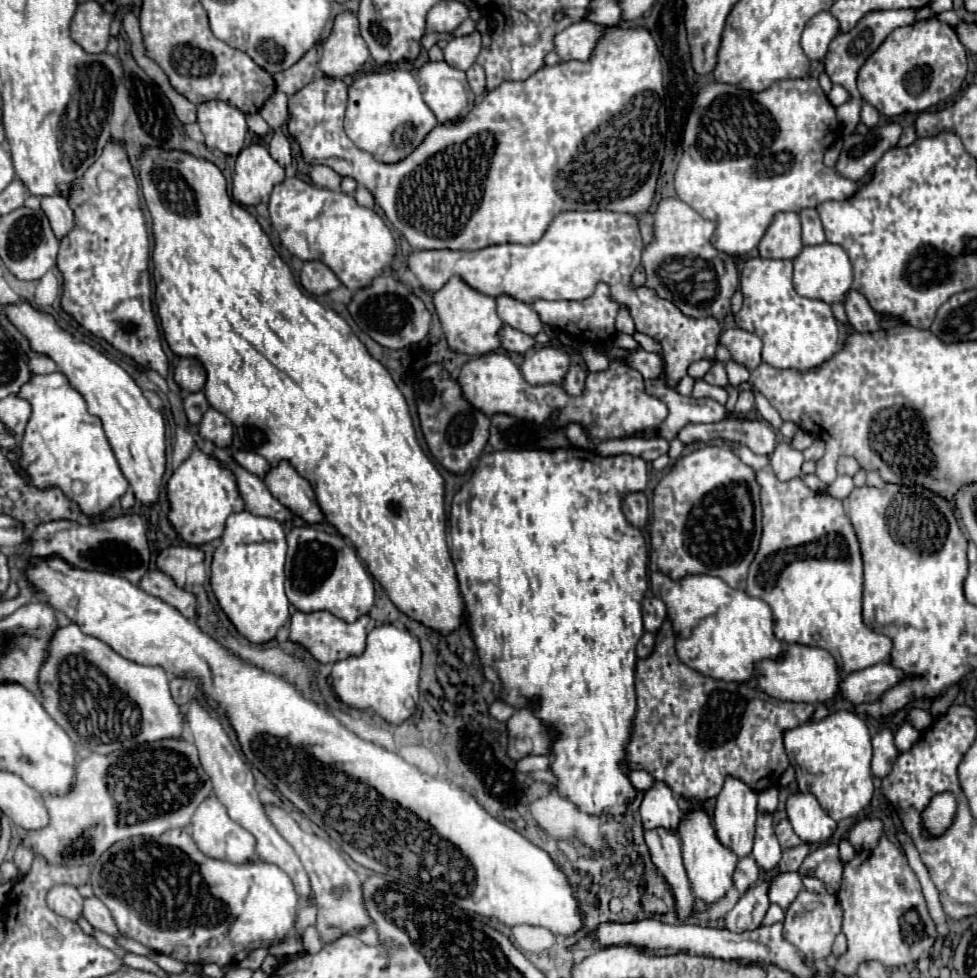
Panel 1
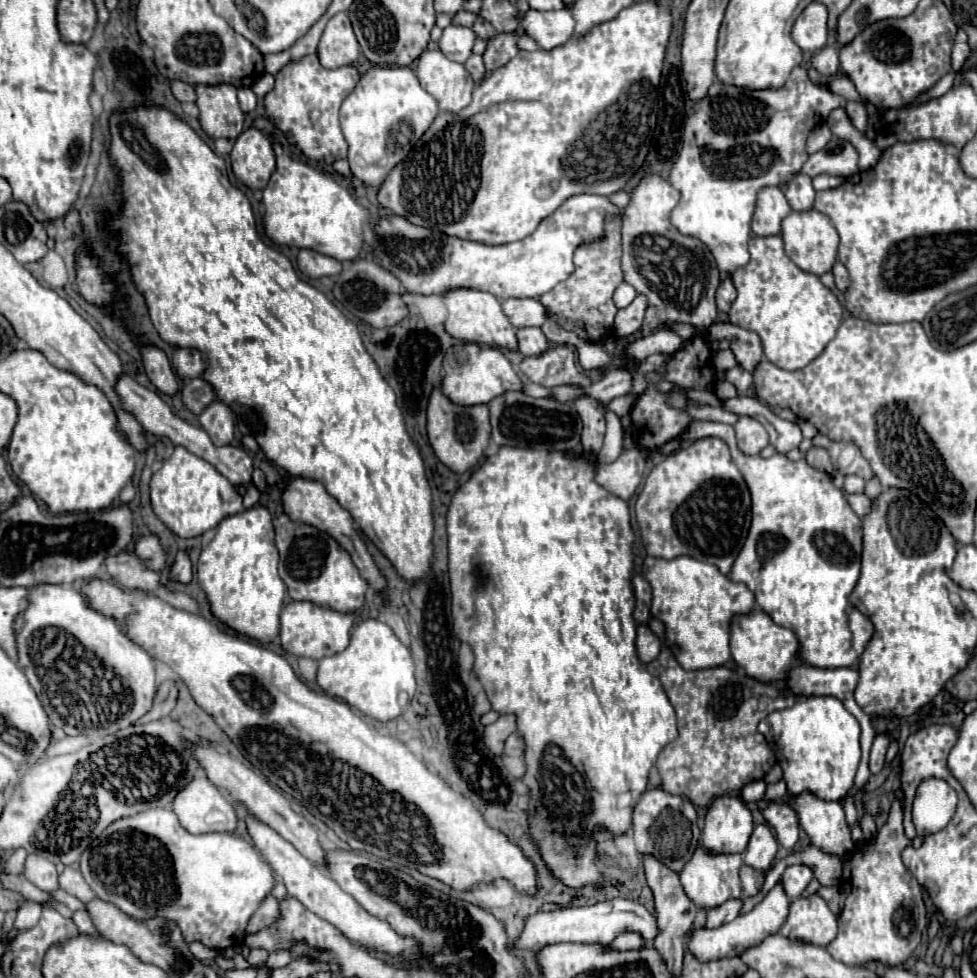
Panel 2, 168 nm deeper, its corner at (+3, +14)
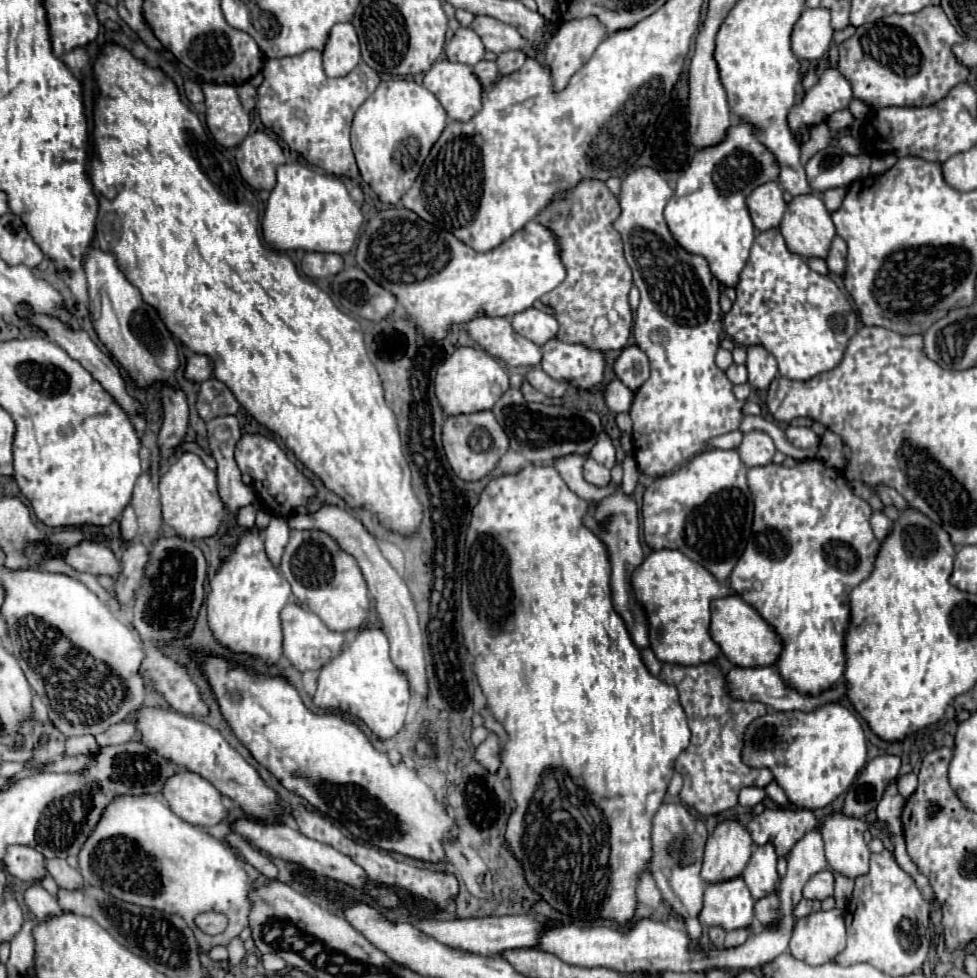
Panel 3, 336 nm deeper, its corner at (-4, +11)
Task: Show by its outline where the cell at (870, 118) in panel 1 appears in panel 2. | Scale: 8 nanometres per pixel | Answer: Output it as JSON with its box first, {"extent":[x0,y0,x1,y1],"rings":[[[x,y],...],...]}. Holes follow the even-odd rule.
{"extent":[845,101,867,133],"rings":[[[849,101],[845,105],[845,109],[847,109],[853,125],[863,133],[867,129],[867,107],[861,101]]]}

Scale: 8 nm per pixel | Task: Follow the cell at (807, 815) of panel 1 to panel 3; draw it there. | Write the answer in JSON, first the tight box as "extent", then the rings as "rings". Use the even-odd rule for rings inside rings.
{"extent":[822,814,870,878],"rings":[[[834,814],[822,822],[822,838],[826,844],[826,860],[832,872],[846,878],[858,878],[868,872],[870,850],[862,838],[868,828],[864,820]]]}

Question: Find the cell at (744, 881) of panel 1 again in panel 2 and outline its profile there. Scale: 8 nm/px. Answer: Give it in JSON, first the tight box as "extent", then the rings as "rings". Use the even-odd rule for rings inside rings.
{"extent":[739,863,765,897],"rings":[[[743,863],[741,869],[739,869],[739,877],[741,877],[743,895],[745,895],[745,897],[753,897],[753,895],[757,895],[757,891],[761,889],[763,879],[765,879],[765,873],[763,873],[763,871],[757,871],[757,869],[751,869],[749,865]]]}

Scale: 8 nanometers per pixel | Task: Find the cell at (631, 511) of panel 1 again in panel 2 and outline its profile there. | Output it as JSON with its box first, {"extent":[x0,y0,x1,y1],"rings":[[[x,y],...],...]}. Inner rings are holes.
{"extent":[597,449,645,501],"rings":[[[629,449],[623,451],[613,463],[599,463],[597,481],[613,495],[629,501],[641,483],[643,469],[645,457],[639,453],[639,449]]]}

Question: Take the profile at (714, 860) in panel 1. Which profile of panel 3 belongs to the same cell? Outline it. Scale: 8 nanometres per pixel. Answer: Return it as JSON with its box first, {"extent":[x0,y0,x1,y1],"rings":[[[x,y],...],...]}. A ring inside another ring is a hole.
{"extent":[702,878,754,932],"rings":[[[742,878],[708,884],[704,892],[702,924],[720,926],[726,932],[750,928],[754,920],[754,898]]]}

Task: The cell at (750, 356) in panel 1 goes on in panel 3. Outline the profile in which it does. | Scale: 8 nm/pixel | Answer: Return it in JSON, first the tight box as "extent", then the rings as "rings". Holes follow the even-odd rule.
{"extent":[748,346,778,390],"rings":[[[748,346],[748,382],[756,388],[756,390],[768,390],[770,382],[776,378],[778,374],[778,366],[776,366],[776,358],[766,352],[762,346]]]}

